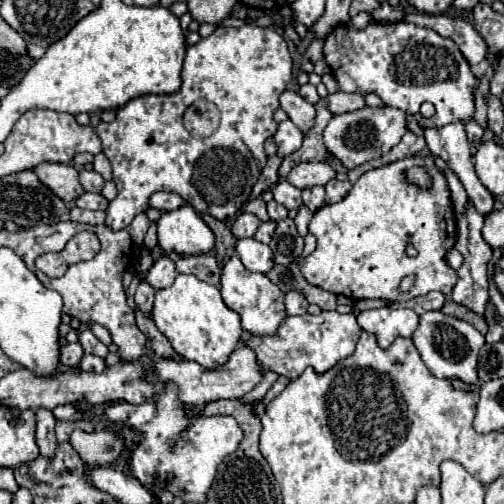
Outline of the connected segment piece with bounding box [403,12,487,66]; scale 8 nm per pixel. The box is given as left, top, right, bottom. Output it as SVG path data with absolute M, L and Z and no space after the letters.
M409 12L403 16L403 22L411 22L415 26L425 26L425 28L433 28L435 32L439 32L441 36L449 36L457 42L457 46L461 48L463 56L467 58L467 62L471 66L479 64L481 60L485 60L487 56L487 44L481 38L481 34L465 20L459 18L447 18L447 16L435 16L435 20L419 20L421 14L419 12Z

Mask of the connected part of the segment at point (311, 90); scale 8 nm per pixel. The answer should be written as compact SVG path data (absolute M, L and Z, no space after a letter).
M303 84L303 86L299 86L299 96L301 98L305 98L309 104L317 104L321 98L319 98L319 94L317 94L317 90L315 90L315 86L313 84Z

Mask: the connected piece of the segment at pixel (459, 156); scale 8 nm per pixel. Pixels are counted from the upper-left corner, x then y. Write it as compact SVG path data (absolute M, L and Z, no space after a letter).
M453 122L449 126L443 126L441 130L427 128L425 144L433 156L445 160L445 164L457 174L475 210L479 214L489 214L493 208L493 196L489 194L489 190L485 190L485 186L481 186L473 170L471 146L465 136L465 124Z

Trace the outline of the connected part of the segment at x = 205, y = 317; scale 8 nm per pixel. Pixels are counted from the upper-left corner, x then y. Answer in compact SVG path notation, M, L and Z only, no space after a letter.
M177 274L173 286L157 290L153 322L167 336L177 354L185 360L199 362L205 368L223 366L233 354L243 332L239 314L225 306L219 288L195 278L193 274Z

